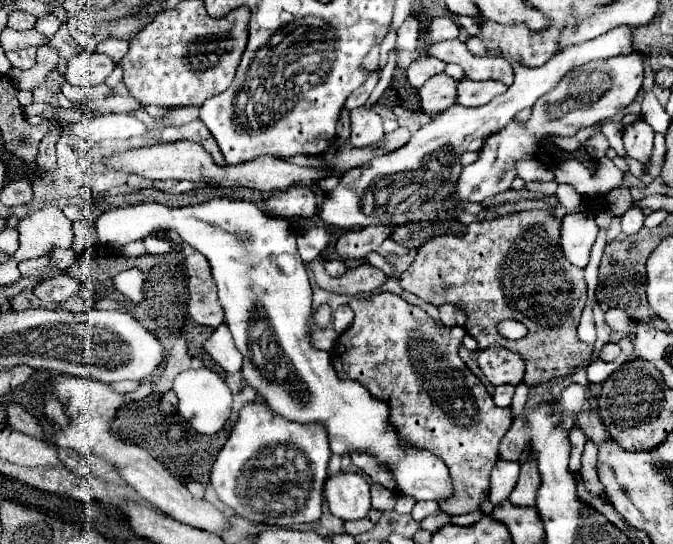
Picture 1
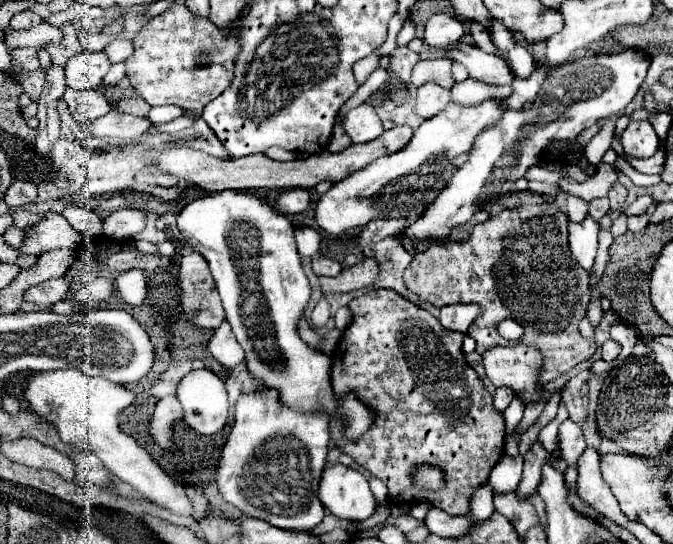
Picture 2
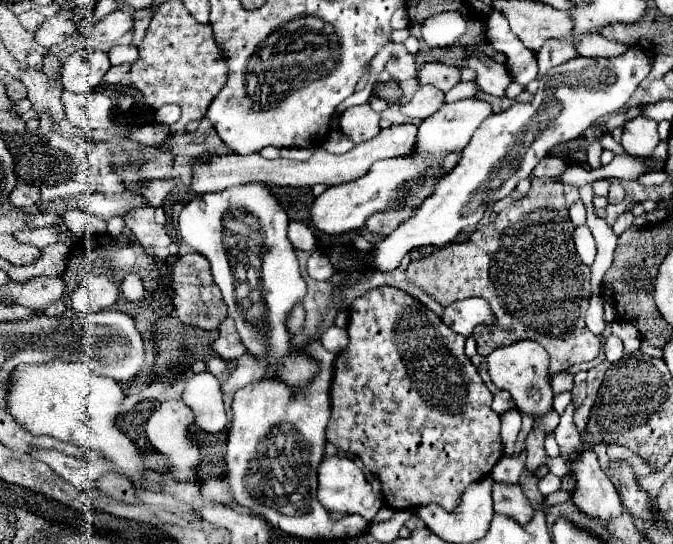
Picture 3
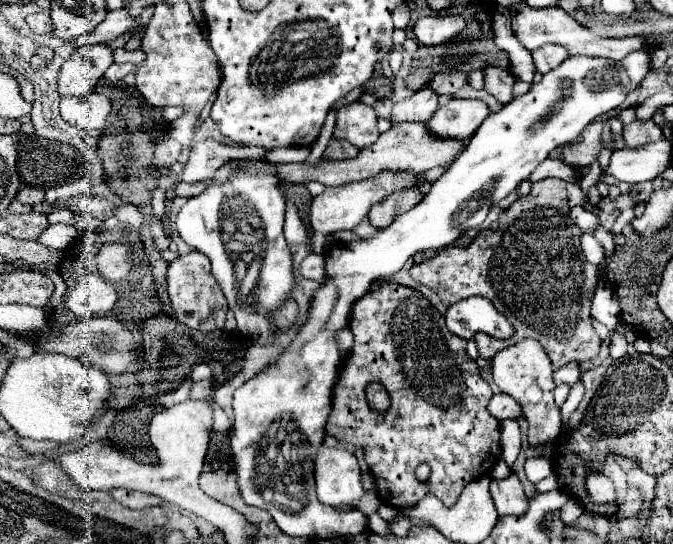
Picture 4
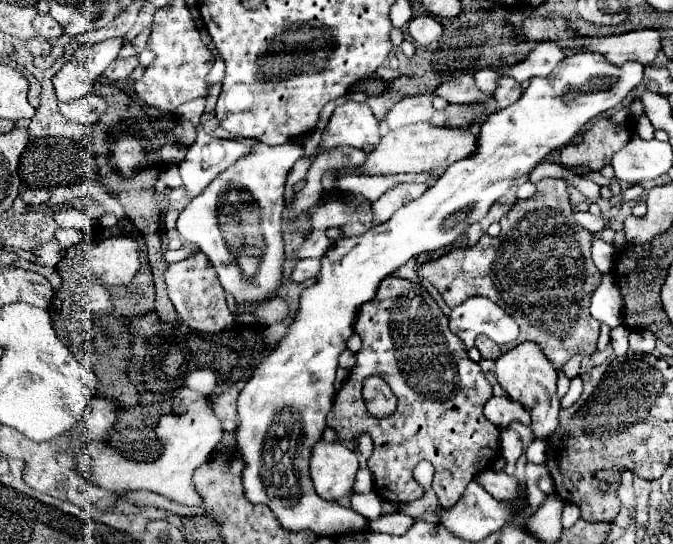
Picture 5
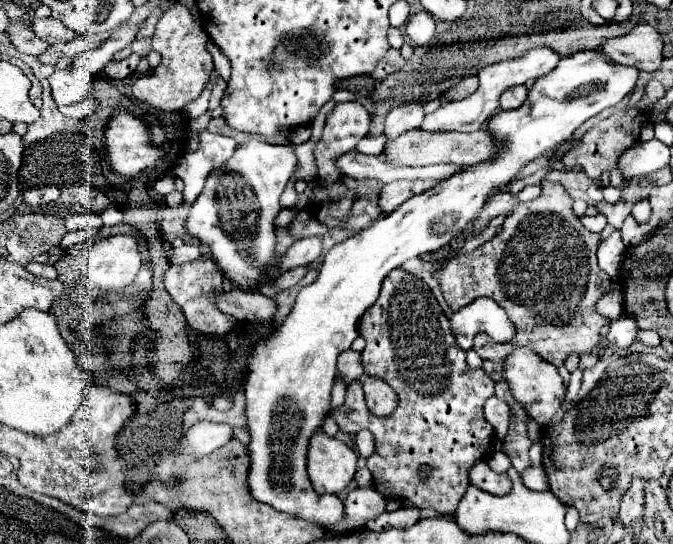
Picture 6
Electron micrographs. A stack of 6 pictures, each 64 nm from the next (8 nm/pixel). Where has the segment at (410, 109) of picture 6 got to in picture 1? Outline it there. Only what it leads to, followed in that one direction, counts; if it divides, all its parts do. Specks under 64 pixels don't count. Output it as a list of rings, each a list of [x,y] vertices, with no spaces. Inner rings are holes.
[[[432,76],[420,90],[418,90],[418,98],[420,98],[420,110],[424,114],[436,114],[436,112],[444,112],[448,106],[452,106],[456,102],[456,84],[450,76]]]

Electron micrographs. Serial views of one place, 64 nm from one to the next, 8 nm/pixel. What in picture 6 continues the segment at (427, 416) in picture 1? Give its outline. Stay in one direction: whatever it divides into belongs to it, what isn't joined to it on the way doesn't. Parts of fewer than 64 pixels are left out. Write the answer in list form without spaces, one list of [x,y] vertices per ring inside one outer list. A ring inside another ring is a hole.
[[[402,268],[392,270],[382,282],[376,304],[364,314],[360,322],[360,336],[366,340],[362,352],[362,364],[368,376],[382,378],[390,384],[398,396],[398,408],[388,416],[374,416],[364,400],[362,382],[352,382],[346,390],[346,402],[334,410],[330,418],[340,426],[344,434],[356,434],[362,428],[370,430],[376,442],[374,454],[368,458],[368,470],[374,478],[374,488],[386,498],[408,500],[418,508],[434,508],[440,514],[452,514],[458,508],[460,498],[468,490],[468,468],[488,456],[494,442],[492,426],[484,418],[484,402],[494,394],[494,380],[482,370],[470,370],[466,366],[466,352],[456,344],[450,322],[436,302],[426,282]],[[420,466],[430,468],[430,476],[420,478]]]

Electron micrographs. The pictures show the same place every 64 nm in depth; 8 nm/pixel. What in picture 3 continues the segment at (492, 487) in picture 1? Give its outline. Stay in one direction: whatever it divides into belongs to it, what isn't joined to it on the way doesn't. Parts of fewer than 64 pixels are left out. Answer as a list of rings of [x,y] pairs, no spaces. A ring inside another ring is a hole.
[[[524,454],[520,456],[512,456],[512,458],[502,458],[496,468],[493,468],[490,472],[490,477],[495,482],[518,482],[520,480],[520,474],[522,474],[522,468],[524,468]]]

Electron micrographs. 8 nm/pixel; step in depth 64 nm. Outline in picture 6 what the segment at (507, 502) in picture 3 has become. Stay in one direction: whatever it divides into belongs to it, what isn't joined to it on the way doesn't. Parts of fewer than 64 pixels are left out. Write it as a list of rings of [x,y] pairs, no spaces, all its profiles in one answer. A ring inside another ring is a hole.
[[[480,460],[476,462],[472,468],[470,468],[470,484],[484,490],[484,492],[490,492],[490,494],[498,494],[498,496],[504,496],[508,490],[512,490],[512,482],[506,474],[498,474],[494,472],[488,462]]]

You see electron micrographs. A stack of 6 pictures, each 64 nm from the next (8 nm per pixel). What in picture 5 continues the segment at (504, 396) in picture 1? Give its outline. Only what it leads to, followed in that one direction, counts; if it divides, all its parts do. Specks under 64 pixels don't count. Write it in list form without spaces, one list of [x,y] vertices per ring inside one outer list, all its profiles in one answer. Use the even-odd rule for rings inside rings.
[[[492,396],[486,402],[484,416],[498,428],[506,428],[512,420],[520,420],[526,426],[531,424],[531,417],[520,404],[516,404],[510,398],[500,398],[500,396]]]

